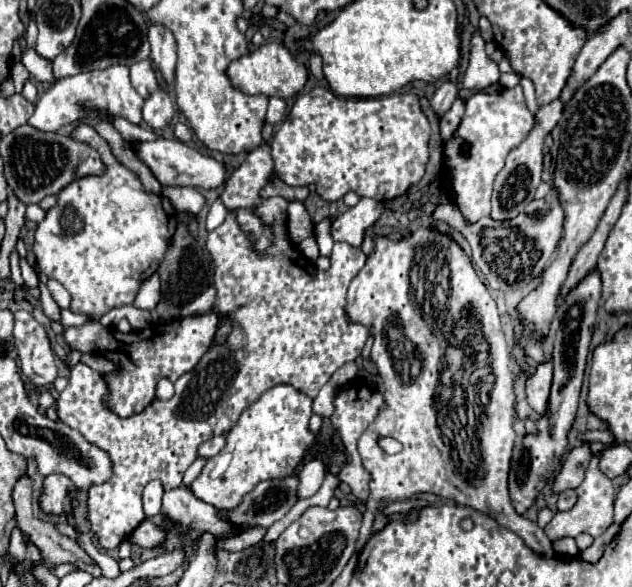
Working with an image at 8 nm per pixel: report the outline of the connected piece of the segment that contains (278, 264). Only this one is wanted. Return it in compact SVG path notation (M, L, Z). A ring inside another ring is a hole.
M259 146L249 152L247 160L231 174L229 182L221 192L221 202L227 208L227 218L219 228L209 232L207 250L215 266L215 290L217 290L215 310L219 312L219 316L229 316L233 326L225 342L213 344L207 350L207 354L199 360L195 370L183 374L175 382L175 396L167 402L155 398L147 410L123 420L111 414L111 410L107 410L103 404L103 394L107 394L107 384L103 382L103 376L79 362L69 374L67 388L57 398L59 420L65 422L69 428L79 430L87 442L105 450L113 464L113 476L103 484L93 484L87 492L87 520L91 522L91 532L97 536L99 546L105 550L117 548L145 520L141 492L149 480L153 478L161 480L161 484L167 490L181 486L185 470L197 458L197 446L215 436L225 438L227 430L239 420L239 414L247 406L251 406L251 402L255 402L259 394L263 394L265 390L277 384L291 384L303 394L307 394L309 398L315 398L321 386L335 374L337 368L341 368L347 362L353 362L361 354L369 338L367 326L351 324L347 322L345 316L347 286L351 278L355 278L355 274L363 268L367 256L361 252L361 248L355 248L345 242L335 242L335 250L331 254L331 268L327 272L317 272L317 266L309 260L305 260L303 264L303 254L287 238L289 202L279 196L267 200L259 196L259 190L265 186L271 172L273 172L271 150L269 146ZM245 206L253 208L255 214L273 232L273 244L265 252L257 252L253 248L251 236L241 230L235 218L235 210Z

